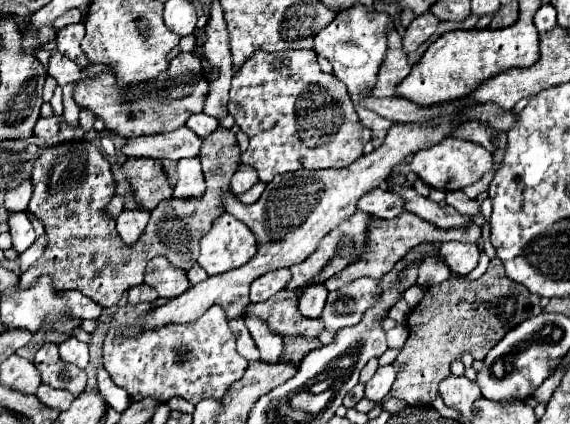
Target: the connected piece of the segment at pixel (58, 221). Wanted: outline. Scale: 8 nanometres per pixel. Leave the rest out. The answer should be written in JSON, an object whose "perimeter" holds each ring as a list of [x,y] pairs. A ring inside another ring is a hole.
{"perimeter":[[[217,128],[211,136],[207,136],[199,154],[207,192],[193,200],[171,198],[161,202],[151,212],[151,220],[141,240],[135,246],[127,246],[115,230],[115,220],[105,214],[109,188],[115,188],[115,180],[103,154],[91,142],[69,142],[47,148],[35,160],[29,212],[43,222],[49,244],[43,256],[31,264],[25,274],[21,274],[19,286],[31,286],[35,278],[49,274],[53,276],[57,290],[79,290],[99,306],[111,308],[119,304],[124,292],[144,282],[146,266],[155,256],[165,256],[175,268],[189,272],[197,264],[199,240],[209,232],[213,220],[225,212],[221,196],[229,192],[229,180],[233,194],[243,194],[259,182],[257,172],[251,166],[239,164],[239,156],[239,146],[231,130]]]}

